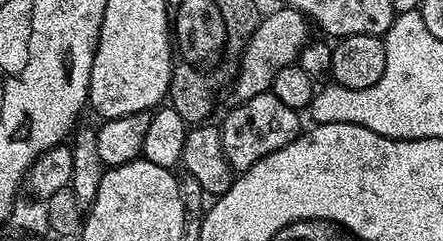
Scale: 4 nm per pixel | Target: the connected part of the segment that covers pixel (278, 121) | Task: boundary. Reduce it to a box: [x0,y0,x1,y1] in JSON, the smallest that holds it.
[219,92,303,172]

